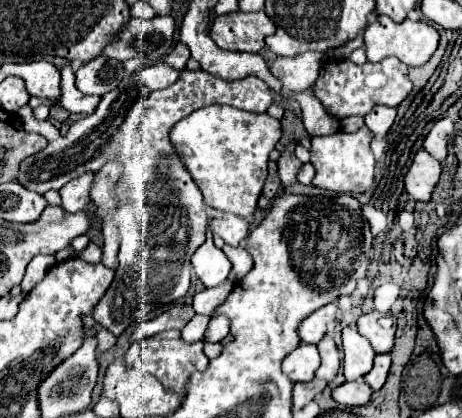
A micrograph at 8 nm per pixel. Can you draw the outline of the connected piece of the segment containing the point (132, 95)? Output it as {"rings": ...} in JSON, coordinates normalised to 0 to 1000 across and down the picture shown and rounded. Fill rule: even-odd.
{"rings":[[[299,177],[273,182],[247,215],[238,215],[234,225],[225,225],[216,234],[216,249],[208,254],[208,263],[195,278],[182,278],[173,287],[165,287],[143,325],[130,325],[130,311],[108,297],[108,287],[82,287],[69,268],[69,258],[56,249],[39,263],[39,278],[48,287],[48,301],[56,316],[82,316],[91,325],[104,330],[104,349],[74,368],[61,373],[48,392],[43,392],[43,416],[35,431],[43,431],[43,440],[61,445],[61,455],[78,455],[87,464],[104,459],[104,455],[130,455],[143,435],[177,421],[182,411],[212,411],[229,388],[247,383],[260,368],[260,344],[268,335],[264,316],[277,316],[286,306],[294,306],[312,278],[312,244],[320,230],[320,211],[303,196]]]}

